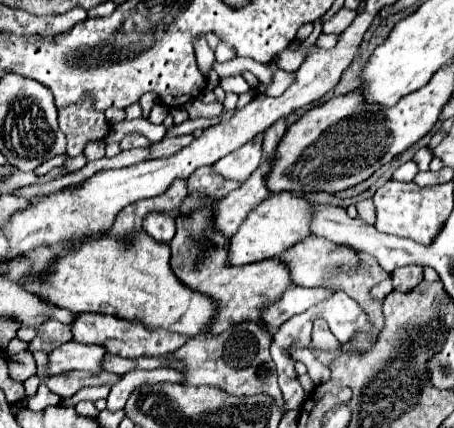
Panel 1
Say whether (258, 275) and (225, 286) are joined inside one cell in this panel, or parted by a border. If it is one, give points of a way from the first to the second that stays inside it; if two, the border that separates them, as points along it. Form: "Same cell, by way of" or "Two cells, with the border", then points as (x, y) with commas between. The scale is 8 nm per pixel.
Same cell, by way of (241, 279)

